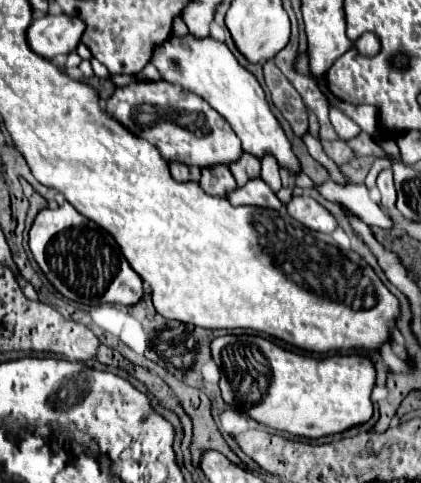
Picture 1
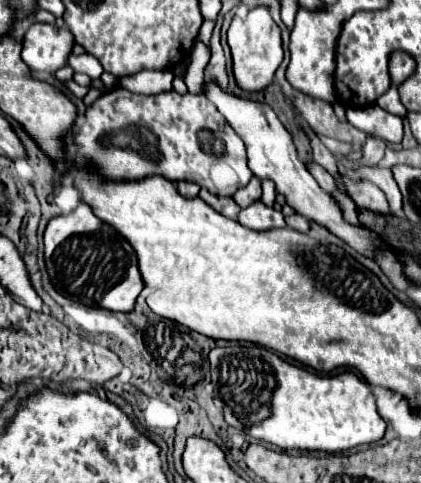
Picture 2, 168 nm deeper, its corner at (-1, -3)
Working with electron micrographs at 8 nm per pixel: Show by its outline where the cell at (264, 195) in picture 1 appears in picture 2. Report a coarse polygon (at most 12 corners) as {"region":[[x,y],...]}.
{"region":[[262,200],[240,210],[238,222],[252,230],[286,226],[284,214]]}

